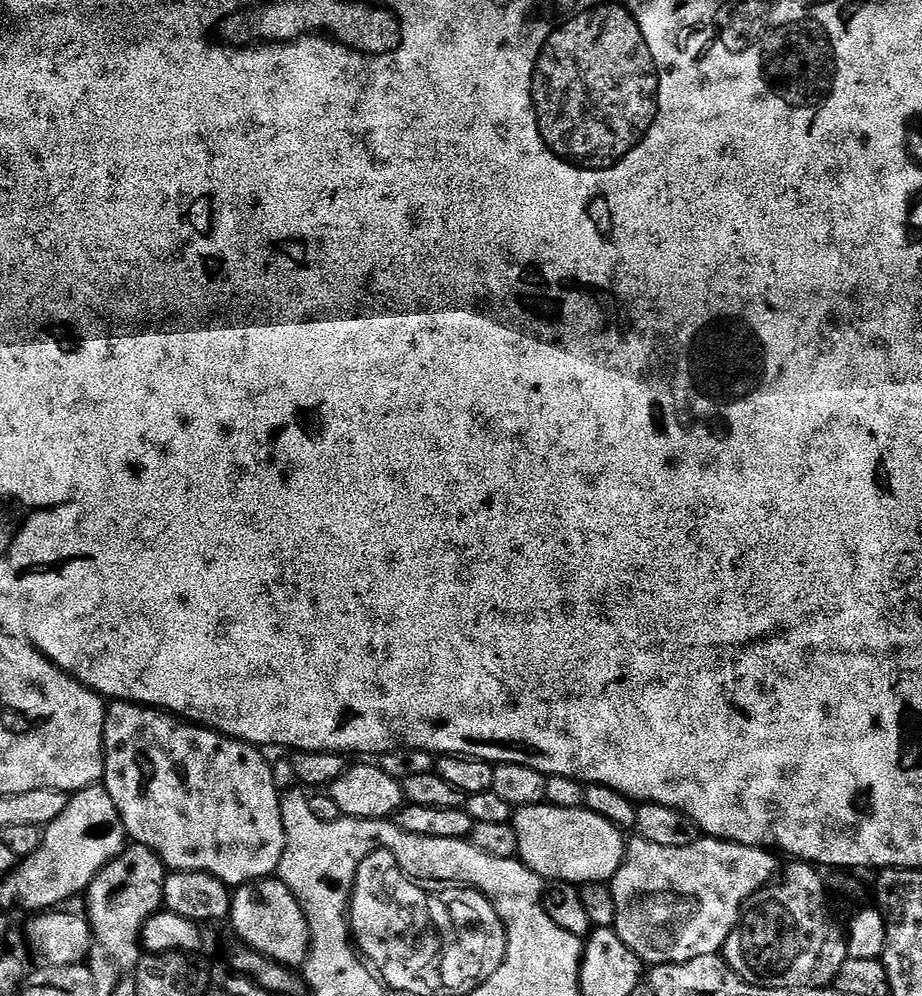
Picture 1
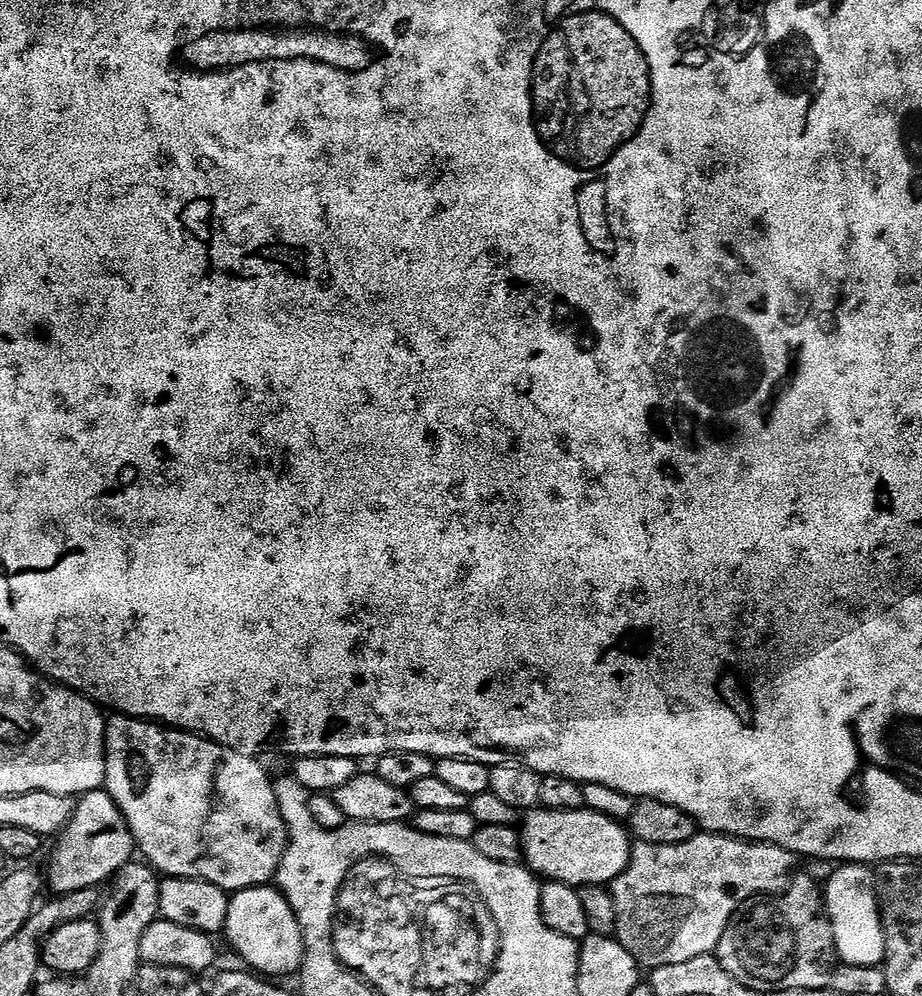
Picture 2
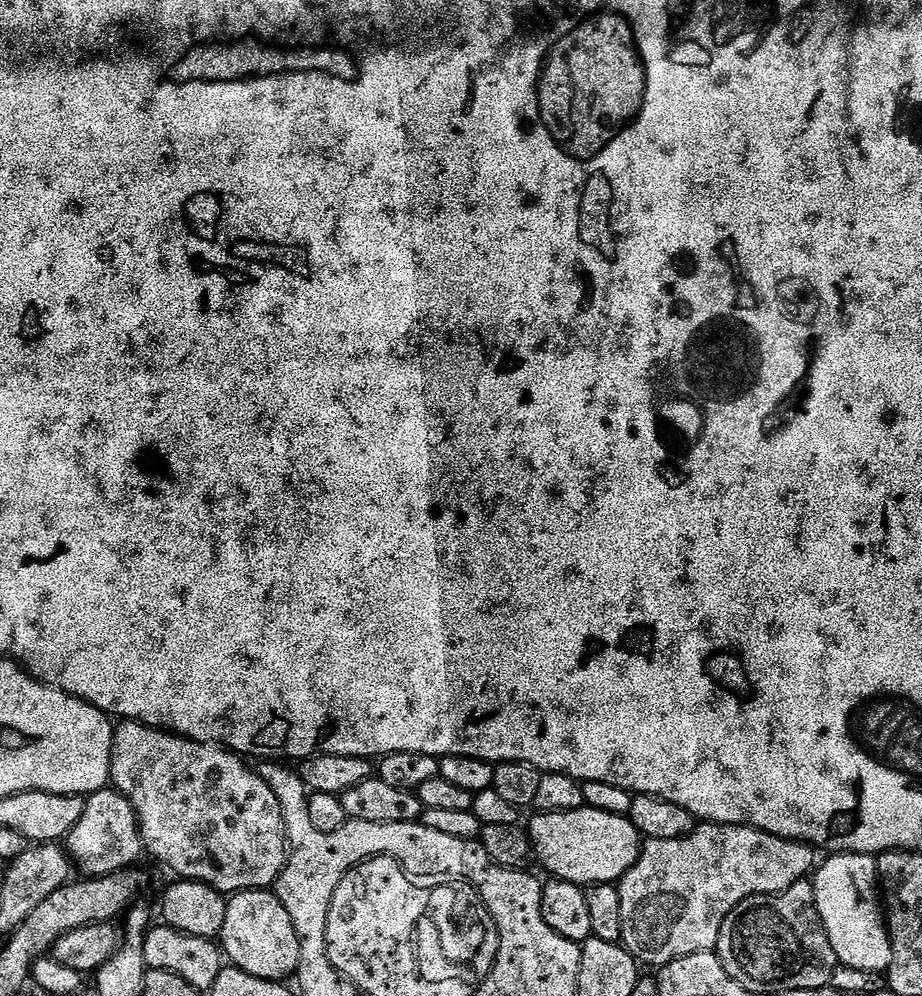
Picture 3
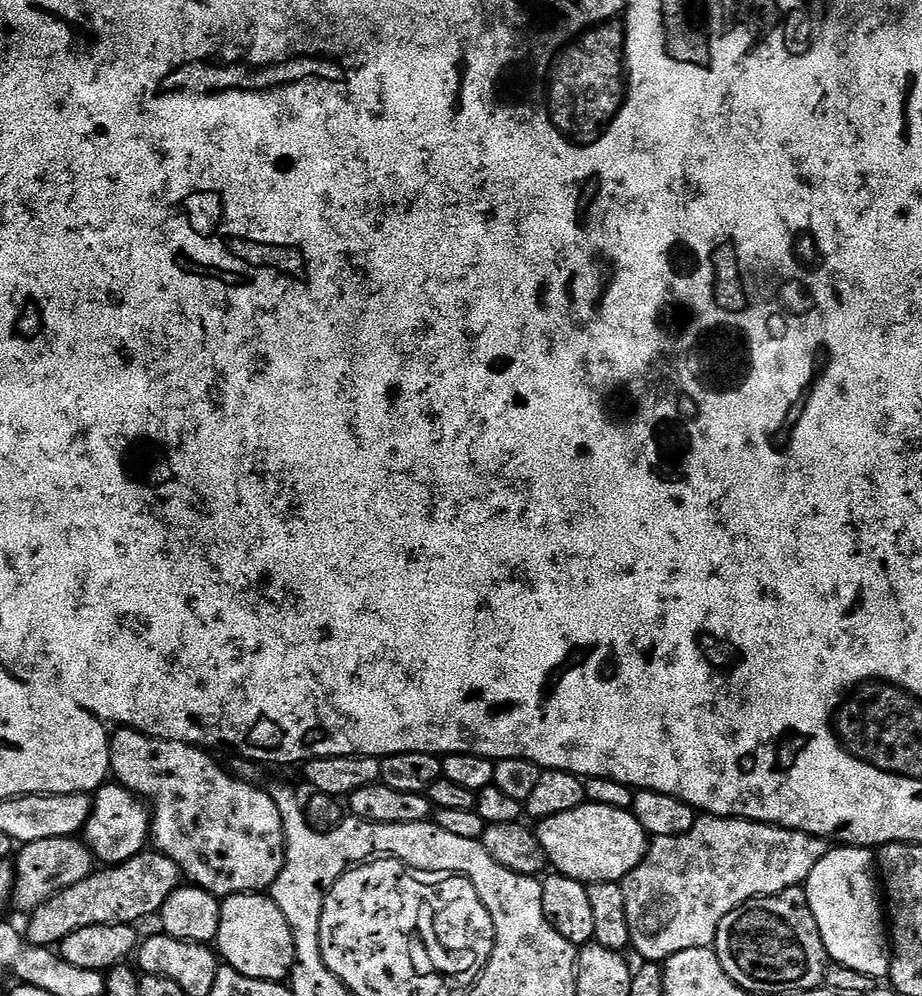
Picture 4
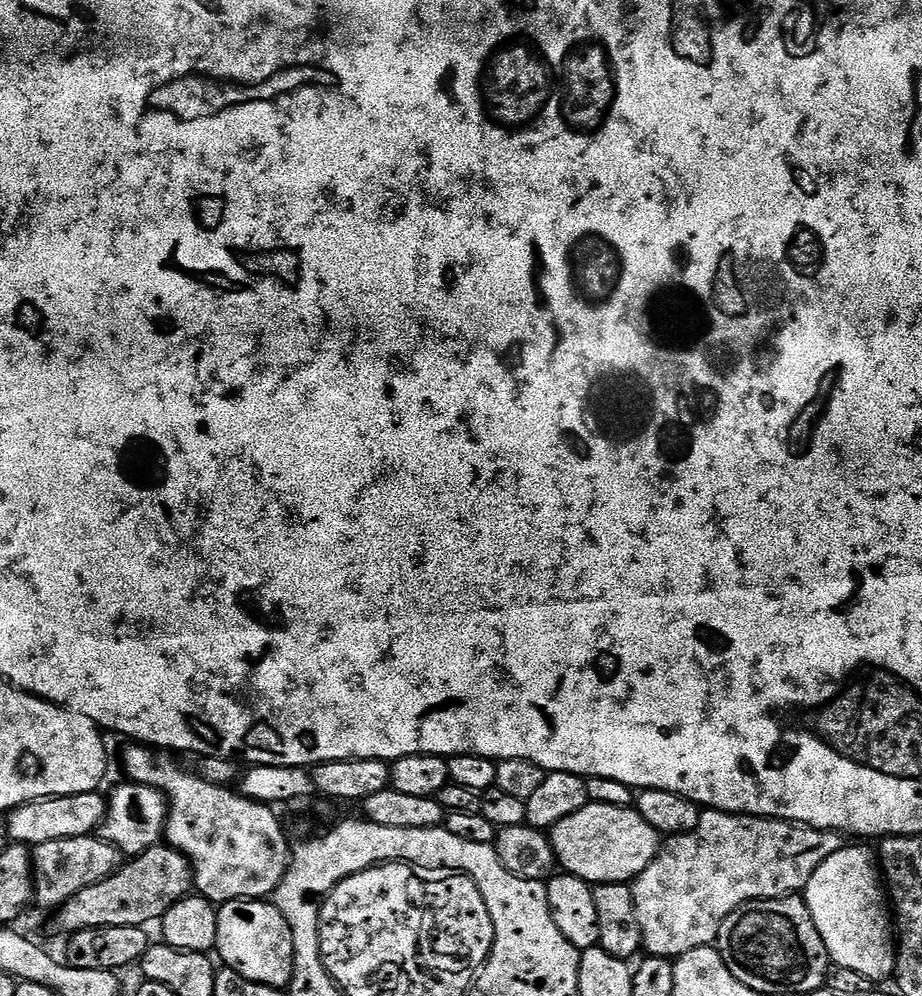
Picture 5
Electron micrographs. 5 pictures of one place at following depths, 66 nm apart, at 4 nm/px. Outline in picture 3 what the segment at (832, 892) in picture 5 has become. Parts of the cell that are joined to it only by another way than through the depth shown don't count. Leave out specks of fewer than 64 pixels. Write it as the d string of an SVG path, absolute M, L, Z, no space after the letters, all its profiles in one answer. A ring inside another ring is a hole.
M841 852L829 855L827 859L825 864L823 861L815 869L816 880L811 881L811 886L816 899L816 909L824 923L826 934L830 938L830 946L834 946L837 961L845 968L887 973L892 957L892 947L888 937L886 912L882 907L882 896L878 891L876 856L861 856L858 852Z

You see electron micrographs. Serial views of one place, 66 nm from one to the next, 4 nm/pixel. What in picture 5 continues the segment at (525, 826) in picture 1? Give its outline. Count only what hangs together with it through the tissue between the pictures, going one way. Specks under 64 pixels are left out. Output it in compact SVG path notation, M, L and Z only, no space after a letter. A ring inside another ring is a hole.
M588 803L578 814L562 818L550 830L556 863L569 876L582 878L590 885L628 884L636 879L660 850L659 832L638 814L635 807Z

